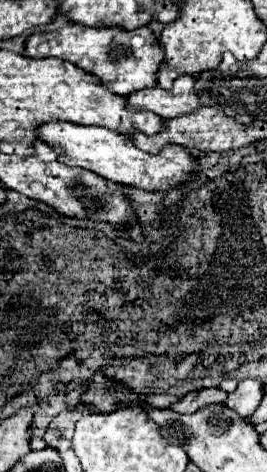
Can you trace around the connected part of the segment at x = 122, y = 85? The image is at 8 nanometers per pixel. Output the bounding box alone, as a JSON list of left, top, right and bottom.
[24,24,160,96]

